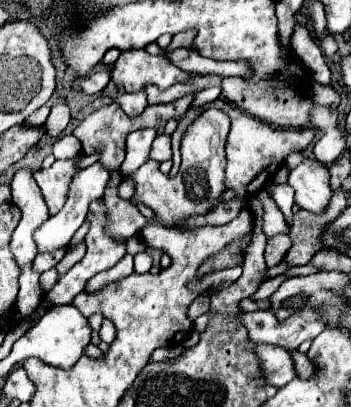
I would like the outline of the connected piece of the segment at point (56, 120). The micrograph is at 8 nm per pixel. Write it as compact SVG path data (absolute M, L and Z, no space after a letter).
M63 102L55 104L51 108L51 114L49 114L47 122L45 122L47 134L55 138L55 136L59 136L65 130L67 124L69 124L69 108L67 108L67 104L63 104Z

